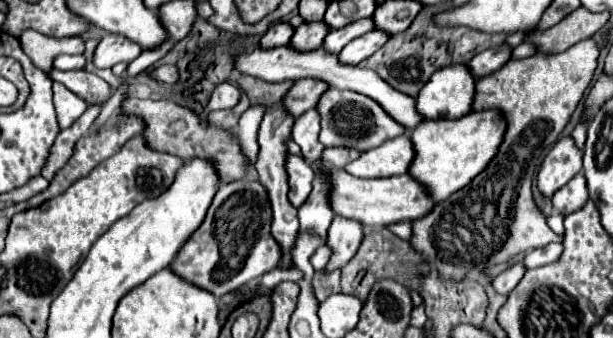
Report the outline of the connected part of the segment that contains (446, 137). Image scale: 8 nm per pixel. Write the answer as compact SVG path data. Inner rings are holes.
M495 109L471 111L459 119L423 121L411 131L417 157L411 163L409 173L427 187L435 201L445 201L487 169L503 143L503 131L507 131L507 121L503 121L503 115Z

